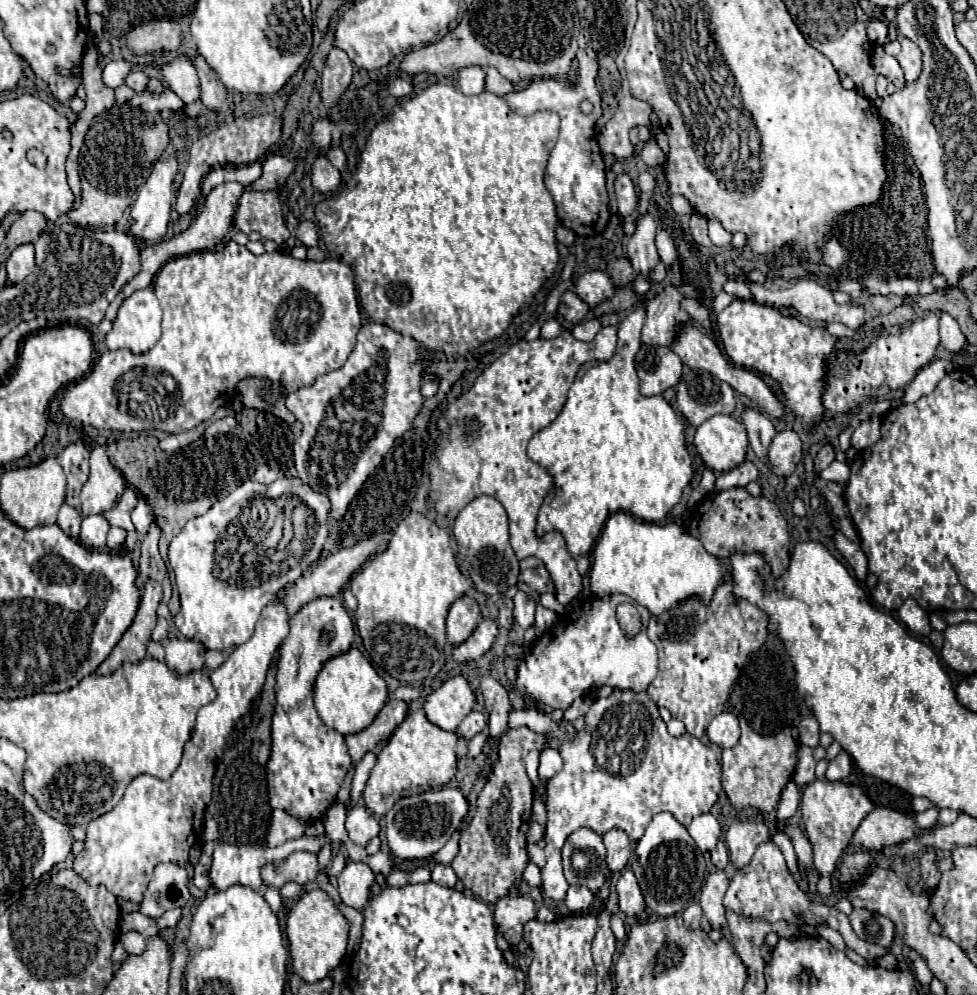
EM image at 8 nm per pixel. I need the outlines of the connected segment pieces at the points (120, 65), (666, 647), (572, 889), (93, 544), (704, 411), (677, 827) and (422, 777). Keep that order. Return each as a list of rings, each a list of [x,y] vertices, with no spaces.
[[[110,60],[106,62],[104,66],[104,72],[102,72],[102,80],[106,86],[110,88],[118,88],[120,84],[124,84],[124,78],[136,68],[134,62],[128,62],[128,60]]]
[[[720,584],[708,606],[690,598],[678,604],[678,610],[650,618],[648,636],[658,648],[658,674],[648,686],[650,698],[668,708],[672,718],[682,720],[688,734],[702,738],[712,718],[726,710],[732,684],[748,654],[764,644],[766,624],[768,616],[758,606],[734,600],[730,584]]]
[[[570,885],[564,902],[568,906],[568,910],[584,912],[594,902],[594,894],[588,888],[584,888],[584,886]]]
[[[86,516],[82,520],[80,530],[80,542],[88,548],[104,548],[106,546],[106,534],[108,534],[108,520],[104,516]]]
[[[686,368],[676,386],[676,408],[690,426],[700,426],[714,414],[732,414],[734,390],[710,372]]]
[[[660,812],[648,824],[644,836],[636,842],[634,858],[630,862],[640,890],[644,894],[646,906],[658,916],[674,916],[682,912],[692,900],[694,894],[702,888],[702,878],[706,880],[706,860],[704,874],[698,868],[698,858],[704,858],[688,830],[668,812]]]
[[[422,710],[410,712],[376,758],[376,766],[364,788],[366,808],[376,816],[384,816],[394,802],[408,792],[438,788],[450,782],[456,774],[456,742],[458,736],[454,732],[446,732],[428,722]]]

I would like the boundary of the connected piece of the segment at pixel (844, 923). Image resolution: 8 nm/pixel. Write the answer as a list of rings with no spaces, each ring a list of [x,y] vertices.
[[[760,844],[760,848],[756,850],[752,862],[744,868],[744,870],[738,870],[734,880],[730,882],[730,888],[724,896],[724,908],[726,910],[732,910],[740,916],[746,916],[746,918],[762,918],[766,922],[778,922],[778,920],[786,920],[786,922],[794,922],[794,924],[820,924],[820,922],[828,922],[830,928],[838,930],[846,942],[846,946],[854,952],[858,952],[860,956],[864,956],[870,964],[876,964],[878,958],[882,958],[884,954],[888,954],[890,950],[884,948],[884,946],[878,946],[878,944],[868,944],[864,940],[860,940],[850,922],[848,922],[848,916],[832,906],[826,906],[826,904],[818,904],[818,902],[808,902],[806,894],[798,888],[798,884],[794,882],[788,866],[786,866],[786,860],[780,852],[780,848],[776,844]]]

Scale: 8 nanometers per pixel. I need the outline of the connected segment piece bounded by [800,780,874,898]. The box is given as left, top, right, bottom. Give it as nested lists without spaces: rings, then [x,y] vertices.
[[[814,780],[810,782],[804,792],[802,792],[802,802],[800,802],[800,810],[802,810],[802,818],[804,818],[804,826],[806,826],[806,836],[808,840],[814,844],[814,866],[818,876],[818,892],[822,896],[832,896],[832,884],[830,878],[836,870],[836,862],[838,858],[844,854],[844,850],[848,848],[852,834],[856,832],[856,828],[860,826],[860,822],[864,820],[864,816],[868,812],[872,812],[872,802],[870,798],[858,788],[858,786],[848,786],[844,782],[828,782],[828,780]]]

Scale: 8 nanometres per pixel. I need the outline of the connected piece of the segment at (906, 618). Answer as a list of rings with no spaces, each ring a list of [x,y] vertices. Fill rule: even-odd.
[[[908,598],[908,600],[902,604],[902,608],[898,610],[898,616],[900,616],[900,620],[910,628],[910,632],[914,632],[914,634],[918,634],[918,636],[928,636],[928,634],[932,632],[930,622],[928,622],[928,612],[922,610],[922,608],[916,604],[916,600],[912,600],[912,598]]]

